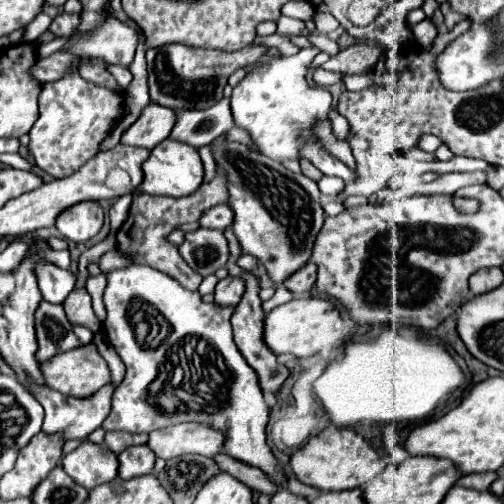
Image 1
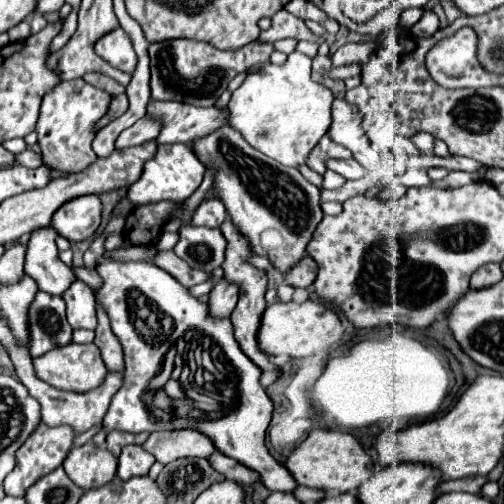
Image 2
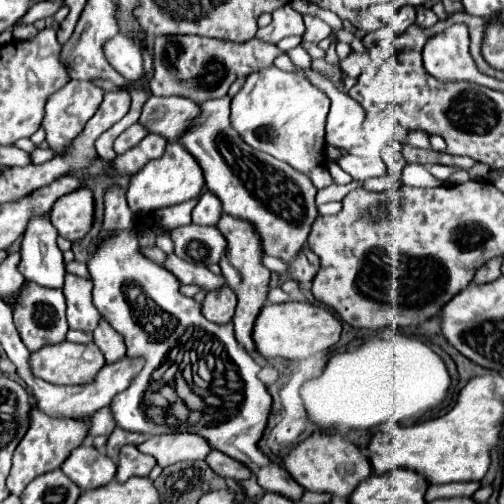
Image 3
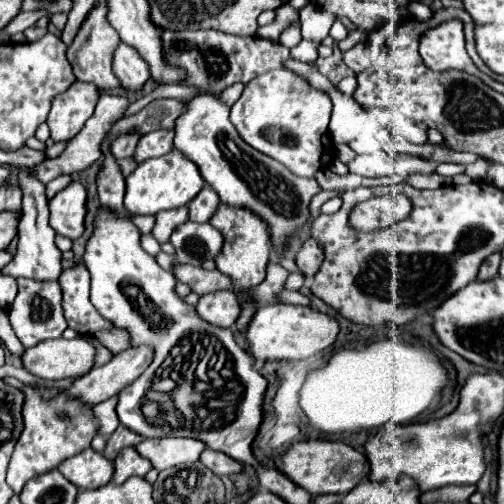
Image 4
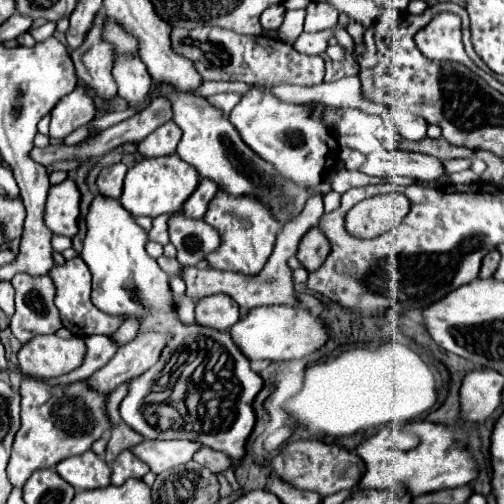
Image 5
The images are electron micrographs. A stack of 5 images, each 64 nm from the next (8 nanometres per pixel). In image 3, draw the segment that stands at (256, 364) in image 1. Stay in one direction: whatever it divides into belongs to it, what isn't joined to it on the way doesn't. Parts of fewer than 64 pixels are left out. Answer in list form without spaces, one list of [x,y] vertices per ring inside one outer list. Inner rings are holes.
[[[224,214],[220,218],[218,230],[224,234],[228,246],[224,250],[224,256],[220,260],[220,268],[222,268],[222,276],[226,280],[226,284],[236,292],[238,296],[238,306],[236,306],[236,314],[232,318],[234,324],[234,332],[236,332],[236,340],[246,348],[246,352],[250,356],[254,356],[258,362],[264,362],[260,358],[260,354],[256,352],[254,340],[252,340],[252,328],[254,322],[262,310],[262,306],[266,304],[266,294],[268,294],[268,282],[270,282],[270,270],[262,266],[260,258],[260,240],[256,240],[256,232],[252,232],[252,224],[242,224],[242,220],[236,220],[228,214]]]

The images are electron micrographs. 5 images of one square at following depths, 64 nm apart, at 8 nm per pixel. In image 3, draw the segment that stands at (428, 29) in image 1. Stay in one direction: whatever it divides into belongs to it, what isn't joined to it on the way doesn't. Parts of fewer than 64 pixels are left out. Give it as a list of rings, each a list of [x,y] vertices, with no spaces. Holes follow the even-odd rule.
[[[420,6],[420,8],[416,8],[418,10],[418,18],[416,18],[416,26],[420,26],[420,28],[430,28],[430,26],[434,26],[436,22],[438,22],[438,16],[430,10],[430,8],[426,8],[426,6]]]

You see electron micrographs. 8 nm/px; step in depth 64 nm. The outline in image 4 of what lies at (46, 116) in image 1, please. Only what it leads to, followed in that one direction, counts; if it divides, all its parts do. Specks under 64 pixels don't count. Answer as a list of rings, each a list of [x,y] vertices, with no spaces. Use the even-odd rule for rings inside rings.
[[[78,80],[72,82],[66,92],[58,94],[52,100],[52,108],[46,120],[50,138],[54,142],[66,142],[74,138],[82,130],[84,122],[92,116],[98,98],[100,90],[94,84]]]

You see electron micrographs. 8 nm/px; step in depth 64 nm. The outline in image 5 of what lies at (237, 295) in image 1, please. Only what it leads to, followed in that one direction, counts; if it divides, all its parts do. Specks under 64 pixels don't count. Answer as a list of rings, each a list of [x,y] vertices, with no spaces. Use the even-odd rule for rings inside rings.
[[[212,294],[196,304],[196,322],[216,328],[230,330],[238,322],[238,304],[228,294]]]

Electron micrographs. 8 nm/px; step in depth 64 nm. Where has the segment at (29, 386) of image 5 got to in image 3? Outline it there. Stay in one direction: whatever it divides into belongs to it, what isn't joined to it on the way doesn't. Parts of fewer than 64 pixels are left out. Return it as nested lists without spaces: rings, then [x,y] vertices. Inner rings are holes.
[[[32,408],[32,424],[14,452],[14,464],[6,480],[10,494],[20,496],[36,476],[56,470],[70,456],[70,452],[86,440],[86,434],[88,424],[76,424],[76,420],[48,420],[48,416],[44,416],[38,408]]]

